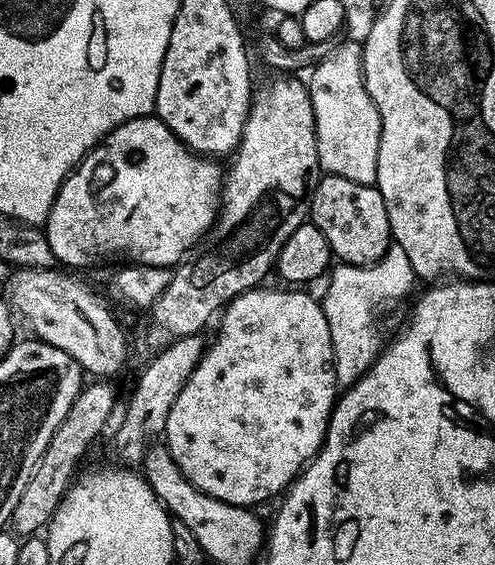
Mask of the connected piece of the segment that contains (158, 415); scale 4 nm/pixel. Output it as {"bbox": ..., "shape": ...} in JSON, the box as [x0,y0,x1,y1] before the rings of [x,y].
{"bbox":[114,335,208,466],"shape":[[[205,335],[185,336],[165,345],[146,364],[146,369],[138,376],[130,405],[126,408],[126,417],[114,436],[114,452],[121,463],[126,466],[141,465],[146,457],[146,449],[152,441],[166,431],[168,414],[172,410],[172,402],[180,398],[180,390],[188,382],[188,378],[196,370],[196,366],[206,353],[208,340]]]}

